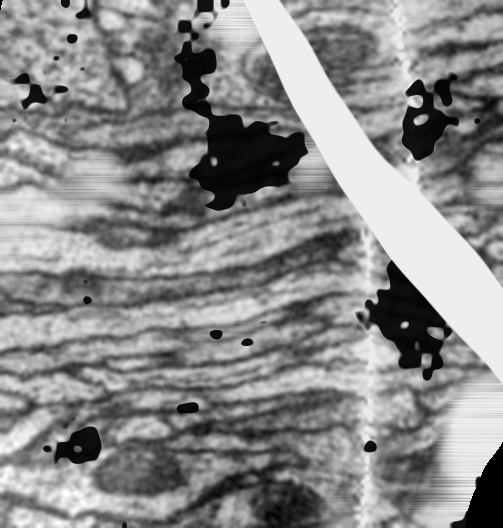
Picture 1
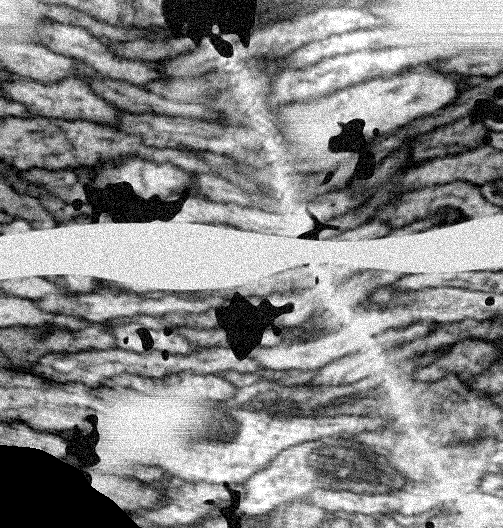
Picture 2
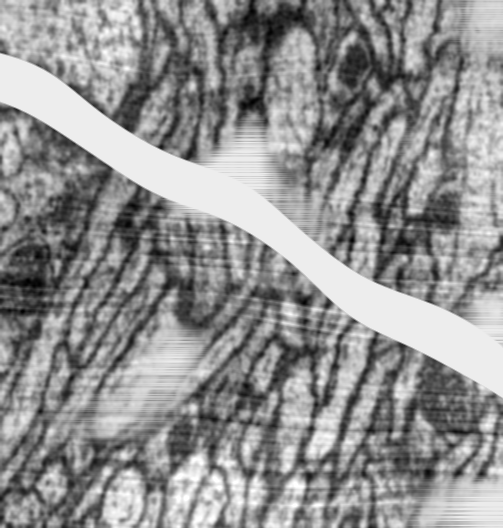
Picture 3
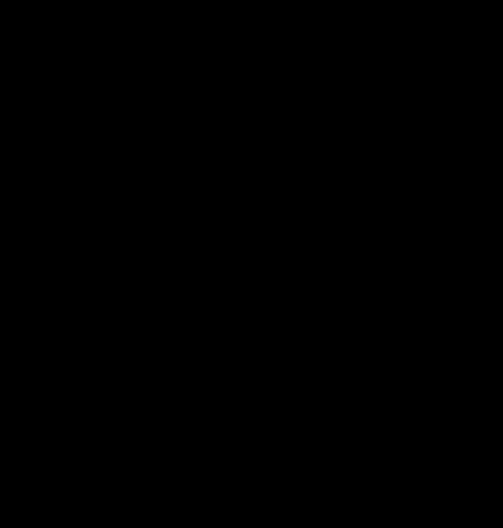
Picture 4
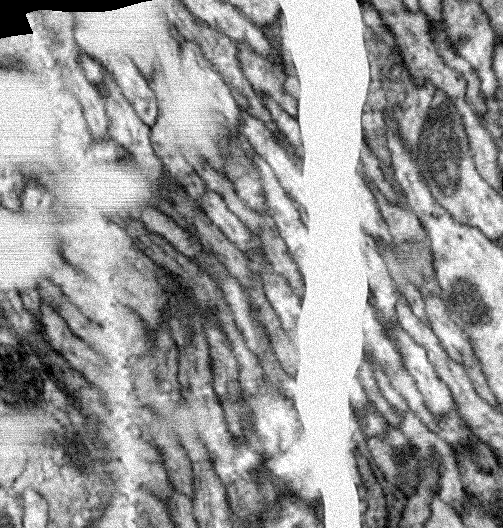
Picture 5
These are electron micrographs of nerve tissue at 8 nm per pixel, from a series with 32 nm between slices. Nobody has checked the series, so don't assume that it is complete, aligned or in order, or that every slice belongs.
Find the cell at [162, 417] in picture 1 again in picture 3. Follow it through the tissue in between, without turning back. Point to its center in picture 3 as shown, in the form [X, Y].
[427, 168]

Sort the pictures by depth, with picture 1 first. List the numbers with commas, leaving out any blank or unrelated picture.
1, 2, 5, 3

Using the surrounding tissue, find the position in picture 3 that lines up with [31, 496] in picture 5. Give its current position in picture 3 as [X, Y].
[7, 164]

